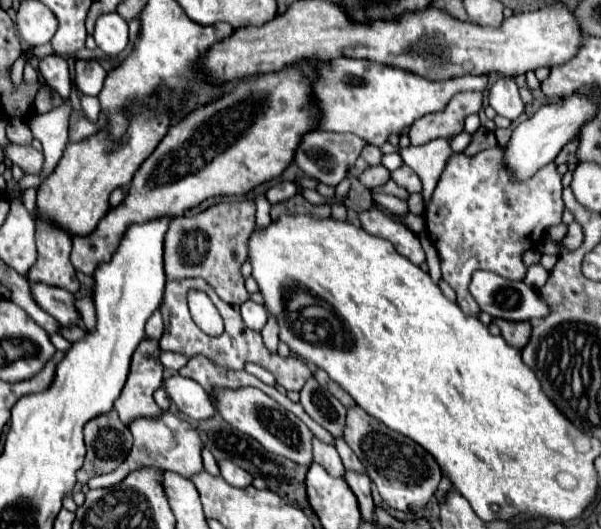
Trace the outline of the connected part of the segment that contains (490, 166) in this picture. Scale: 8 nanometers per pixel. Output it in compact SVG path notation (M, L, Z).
M502 147L480 151L474 157L454 153L438 179L430 209L426 211L428 235L438 249L442 279L456 291L458 305L470 315L478 315L476 303L468 293L474 271L488 269L506 279L522 281L526 267L520 255L542 241L546 227L562 223L562 183L556 165L550 163L526 183L512 183L512 173L504 169Z

